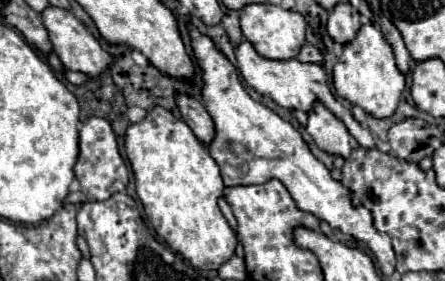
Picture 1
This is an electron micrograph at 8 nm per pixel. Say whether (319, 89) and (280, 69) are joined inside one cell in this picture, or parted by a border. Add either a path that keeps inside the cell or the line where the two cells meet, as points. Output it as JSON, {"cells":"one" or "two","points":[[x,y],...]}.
{"cells":"one","points":[[298,79]]}

